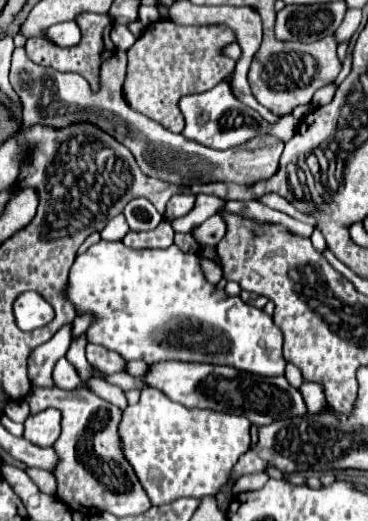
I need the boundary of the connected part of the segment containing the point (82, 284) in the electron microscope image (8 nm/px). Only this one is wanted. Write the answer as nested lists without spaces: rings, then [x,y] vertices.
[[[99,241],[83,255],[77,255],[71,273],[67,295],[79,313],[93,313],[97,319],[87,329],[89,343],[103,345],[127,361],[141,359],[147,365],[159,361],[195,361],[219,363],[255,375],[285,375],[287,361],[283,359],[283,335],[273,319],[239,297],[229,297],[217,291],[215,285],[203,279],[195,253],[183,253],[177,245],[169,249],[131,249],[119,241]]]

